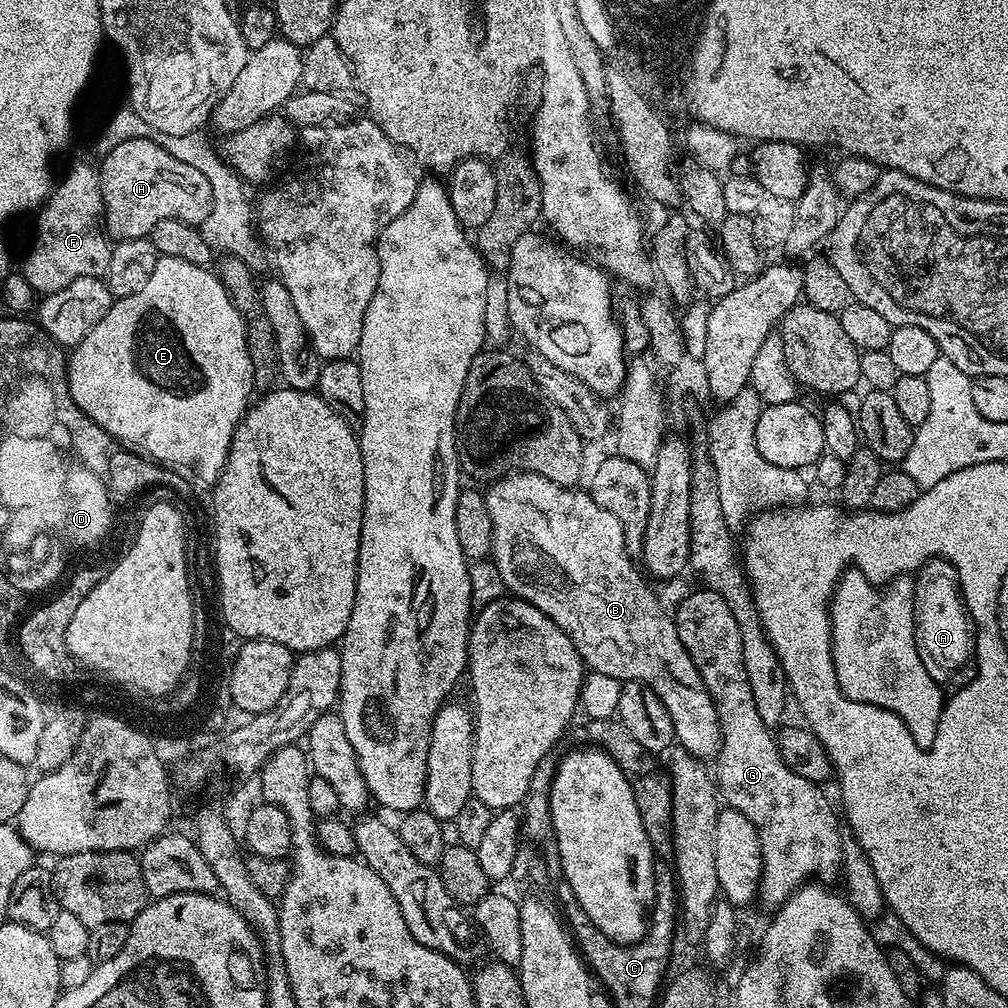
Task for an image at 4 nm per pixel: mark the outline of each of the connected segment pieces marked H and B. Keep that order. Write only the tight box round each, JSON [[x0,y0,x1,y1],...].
[[99,138,212,241],[484,470,720,758]]

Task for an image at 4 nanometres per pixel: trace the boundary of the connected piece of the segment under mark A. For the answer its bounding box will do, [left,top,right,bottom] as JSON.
[914,558,974,678]

